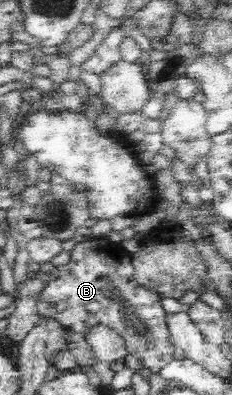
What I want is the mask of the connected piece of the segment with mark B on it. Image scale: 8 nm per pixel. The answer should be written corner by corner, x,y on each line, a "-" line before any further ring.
107,236
77,243
70,251
69,262
47,273
37,310
39,315
56,318
75,333
85,334
96,324
111,327
125,340
130,355
137,357
151,373
159,374
163,366
175,362
174,344
165,320
167,312
159,293
133,281
131,256
122,243
113,243

